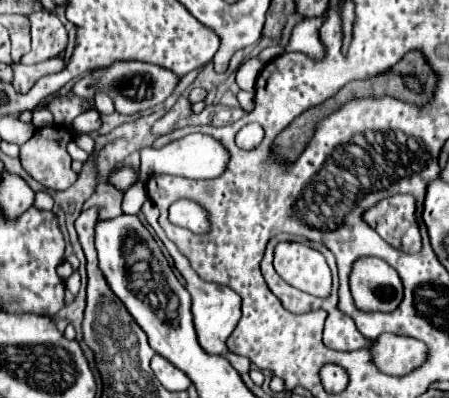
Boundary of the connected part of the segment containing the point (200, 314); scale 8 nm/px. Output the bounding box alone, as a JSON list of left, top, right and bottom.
[141,199,251,375]

